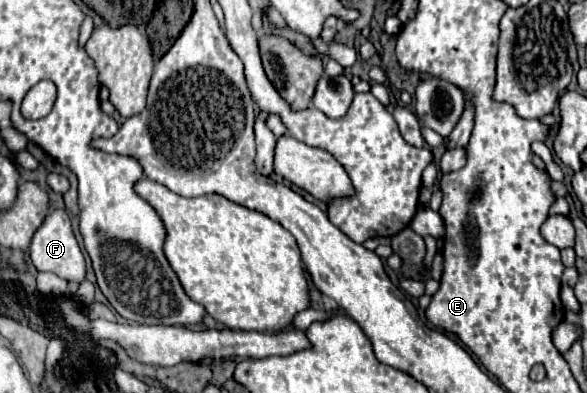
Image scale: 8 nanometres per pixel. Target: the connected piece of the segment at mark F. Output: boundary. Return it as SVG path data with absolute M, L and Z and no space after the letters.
M52 209L46 219L42 221L42 225L38 227L38 231L32 237L30 243L30 259L34 263L34 267L38 271L50 271L56 273L58 277L66 279L66 281L78 281L82 283L86 279L86 263L84 263L84 255L80 251L80 245L72 233L72 225L70 225L70 217L64 209Z

